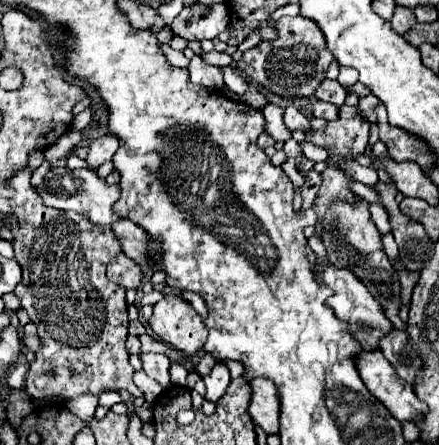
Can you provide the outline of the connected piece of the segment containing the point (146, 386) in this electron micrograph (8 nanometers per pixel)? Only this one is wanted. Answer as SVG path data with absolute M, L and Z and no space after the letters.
M136 371L136 373L134 373L134 383L136 383L136 387L144 393L146 401L154 401L156 397L160 397L162 387L160 387L154 379L150 379L144 371Z

